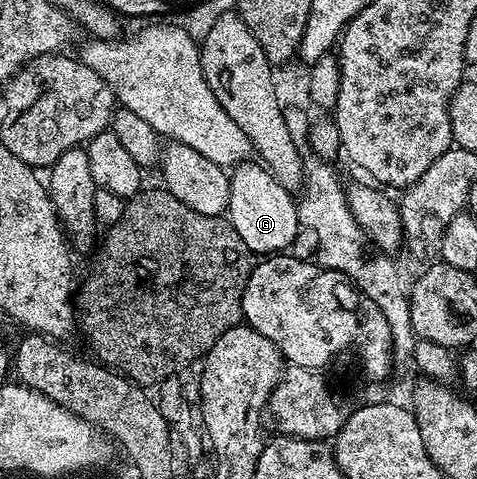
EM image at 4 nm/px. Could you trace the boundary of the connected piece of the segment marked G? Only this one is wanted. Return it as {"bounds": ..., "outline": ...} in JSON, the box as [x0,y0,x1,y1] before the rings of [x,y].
{"bounds":[226,160,300,256],"outline":[[[254,160],[239,162],[233,167],[226,214],[232,228],[240,232],[240,240],[244,240],[244,244],[248,244],[248,248],[256,256],[273,256],[289,251],[289,246],[297,240],[298,232],[300,233],[295,195],[283,188],[265,166]]]}

